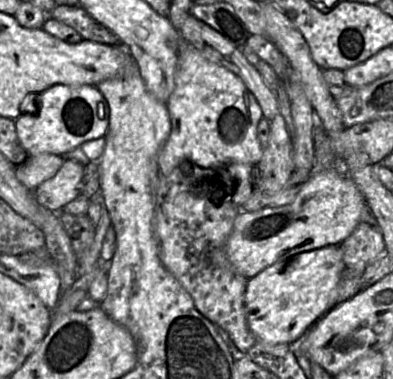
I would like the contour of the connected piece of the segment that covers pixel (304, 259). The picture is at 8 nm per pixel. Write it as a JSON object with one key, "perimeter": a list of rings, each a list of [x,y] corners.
{"perimeter":[[[339,245],[298,253],[248,279],[244,306],[249,329],[261,340],[290,344],[336,306],[336,288],[344,267]]]}

